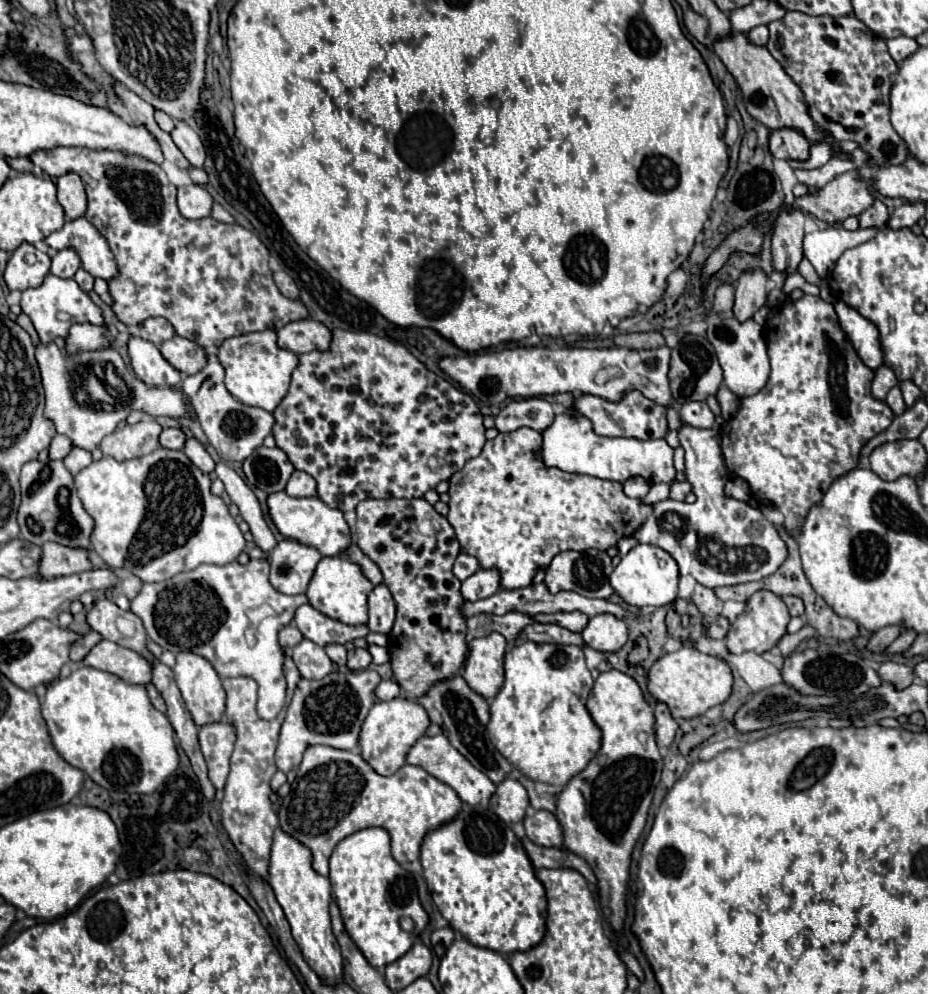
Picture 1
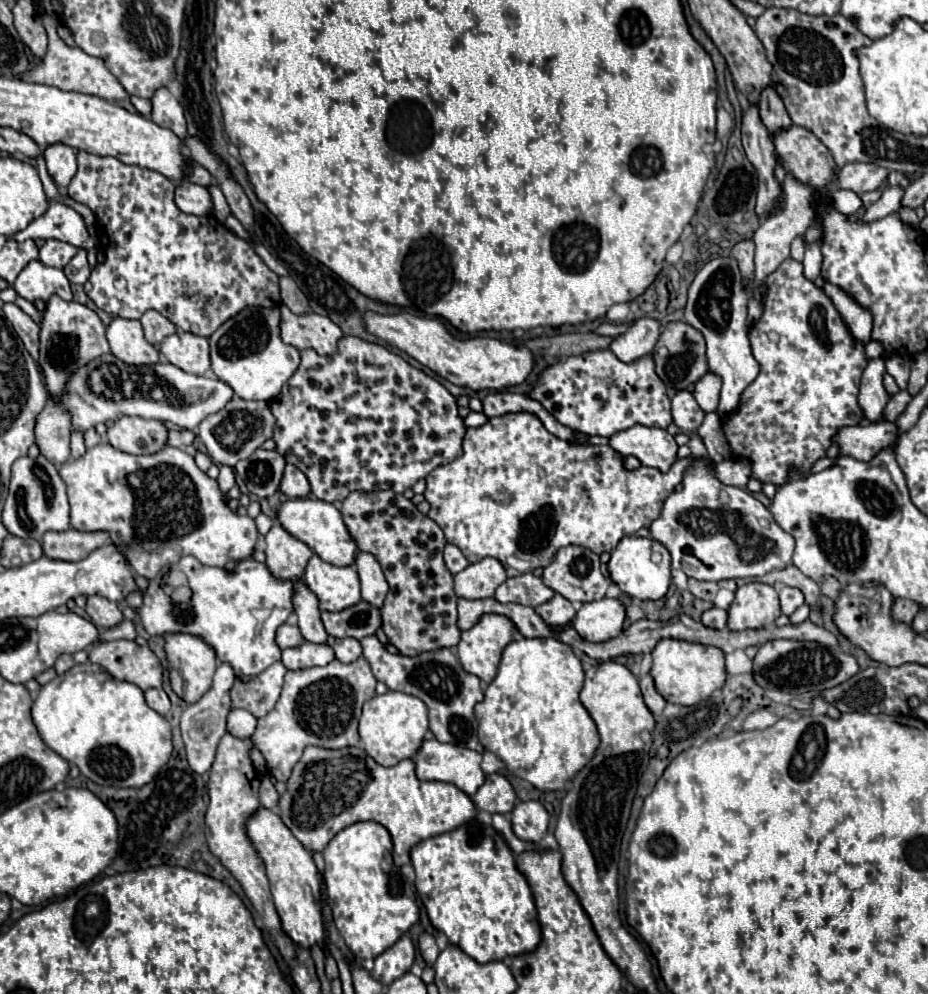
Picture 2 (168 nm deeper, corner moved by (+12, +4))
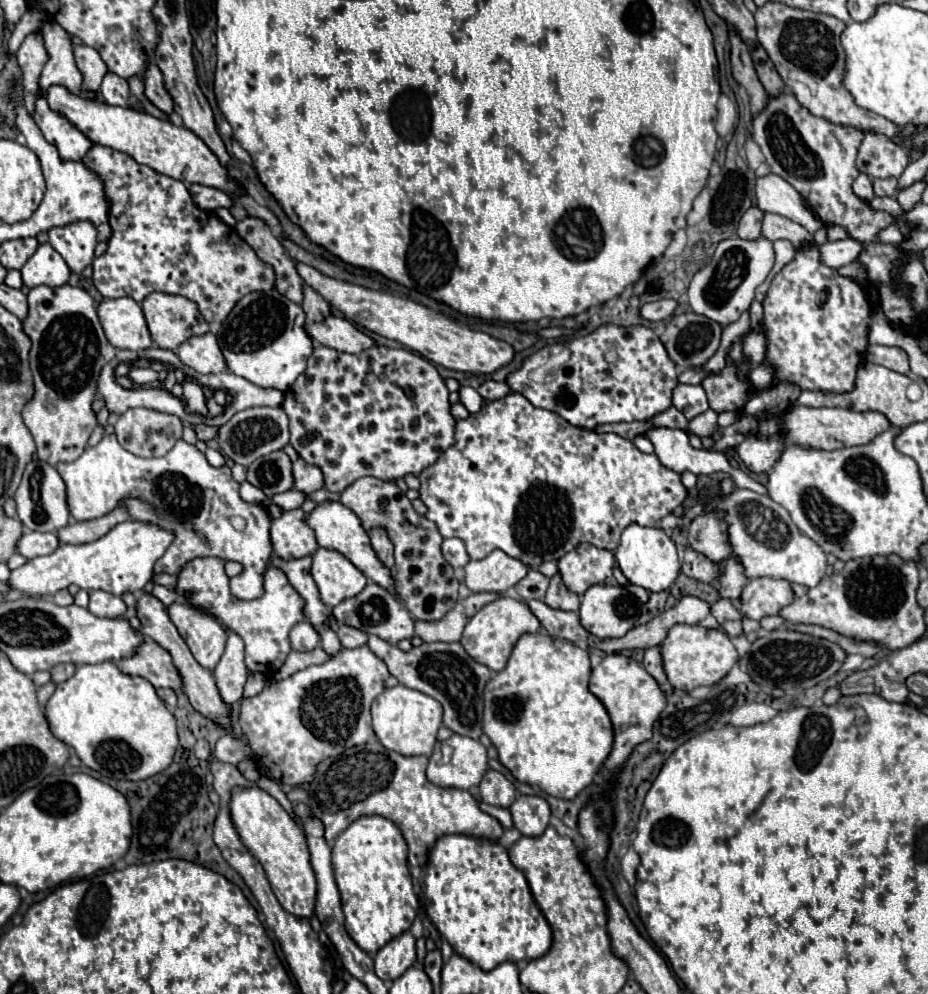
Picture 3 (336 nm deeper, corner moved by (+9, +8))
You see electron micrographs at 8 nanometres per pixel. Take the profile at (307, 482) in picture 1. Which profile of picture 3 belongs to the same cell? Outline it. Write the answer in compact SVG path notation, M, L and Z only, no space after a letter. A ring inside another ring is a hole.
M297 458L293 462L293 476L295 476L295 490L301 490L305 494L311 494L311 492L325 486L321 468L317 468L313 464L307 464L301 458Z

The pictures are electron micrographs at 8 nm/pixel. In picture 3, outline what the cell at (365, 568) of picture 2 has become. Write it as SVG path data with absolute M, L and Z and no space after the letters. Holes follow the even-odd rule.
M373 528L369 530L369 538L371 538L371 546L377 552L379 560L385 562L387 566L393 566L393 544L385 532L385 528Z

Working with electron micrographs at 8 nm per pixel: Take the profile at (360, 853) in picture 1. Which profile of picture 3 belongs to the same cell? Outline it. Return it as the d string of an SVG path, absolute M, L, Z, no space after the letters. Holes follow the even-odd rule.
M383 816L357 818L333 844L333 870L343 902L345 930L369 956L411 928L419 902L411 884L407 844L391 820Z

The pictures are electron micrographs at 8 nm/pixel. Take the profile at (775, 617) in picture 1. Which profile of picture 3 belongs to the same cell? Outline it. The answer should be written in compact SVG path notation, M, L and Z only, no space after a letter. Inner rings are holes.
M753 578L741 594L741 614L745 618L761 620L777 614L783 606L795 600L793 588L787 580Z

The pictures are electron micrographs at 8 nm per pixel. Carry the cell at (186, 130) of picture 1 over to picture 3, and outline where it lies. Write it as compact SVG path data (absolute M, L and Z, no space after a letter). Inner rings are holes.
M149 62L145 72L143 72L143 82L145 82L145 96L159 106L163 112L171 114L173 112L173 100L169 96L169 92L163 86L163 76L161 70L157 68L155 62Z

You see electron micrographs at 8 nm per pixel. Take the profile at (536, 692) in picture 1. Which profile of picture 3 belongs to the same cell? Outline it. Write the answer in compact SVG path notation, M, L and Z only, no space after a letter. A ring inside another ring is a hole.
M523 634L515 644L507 666L487 682L483 694L483 732L497 748L499 762L519 782L539 786L543 792L565 800L573 800L593 782L593 776L613 748L613 724L607 708L589 690L589 676L591 662L587 650L547 634Z

